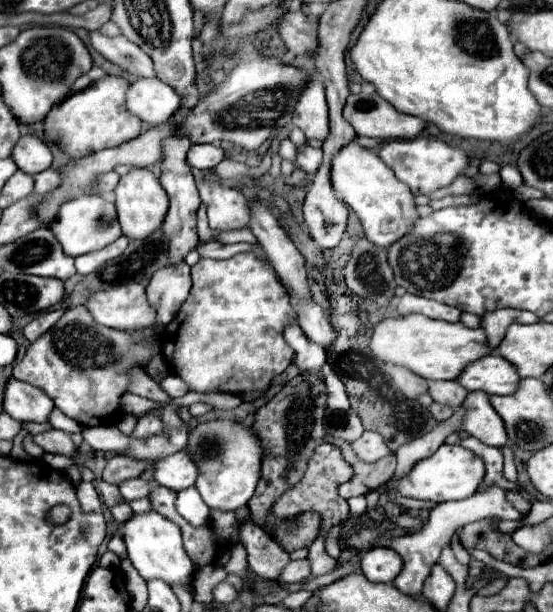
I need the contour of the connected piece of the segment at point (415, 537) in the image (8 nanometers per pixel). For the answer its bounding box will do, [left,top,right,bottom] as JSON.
[374,485,523,595]

